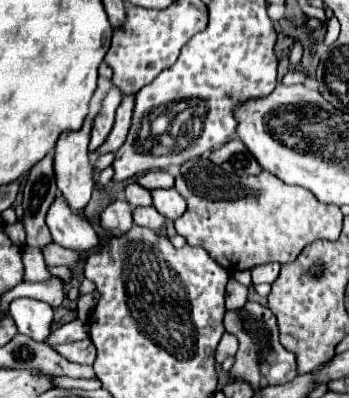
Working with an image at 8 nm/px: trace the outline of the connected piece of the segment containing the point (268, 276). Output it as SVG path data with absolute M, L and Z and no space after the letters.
M263 264L251 270L253 274L253 284L271 284L279 276L279 264Z

